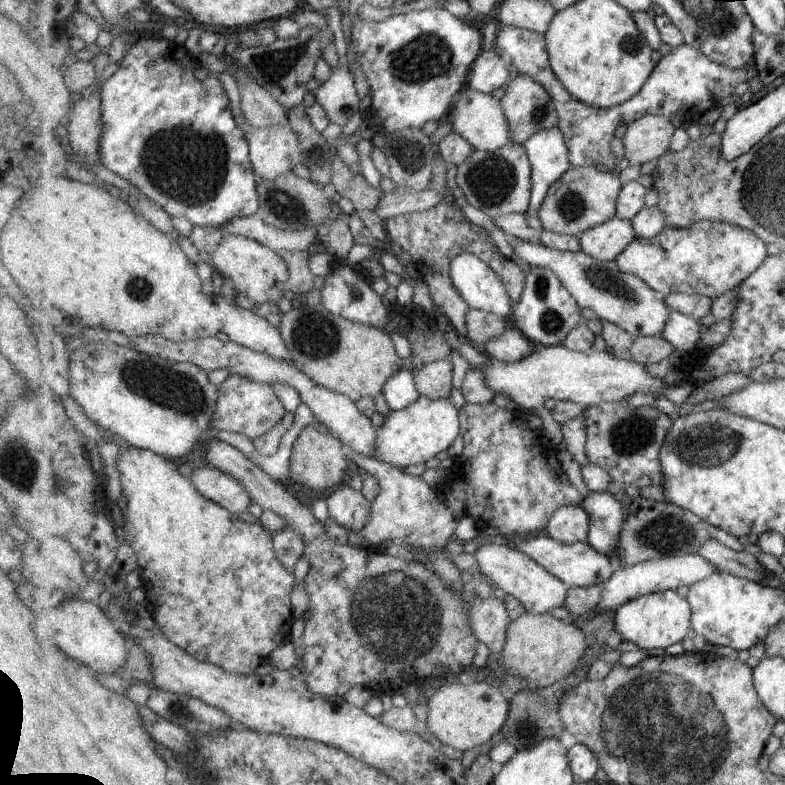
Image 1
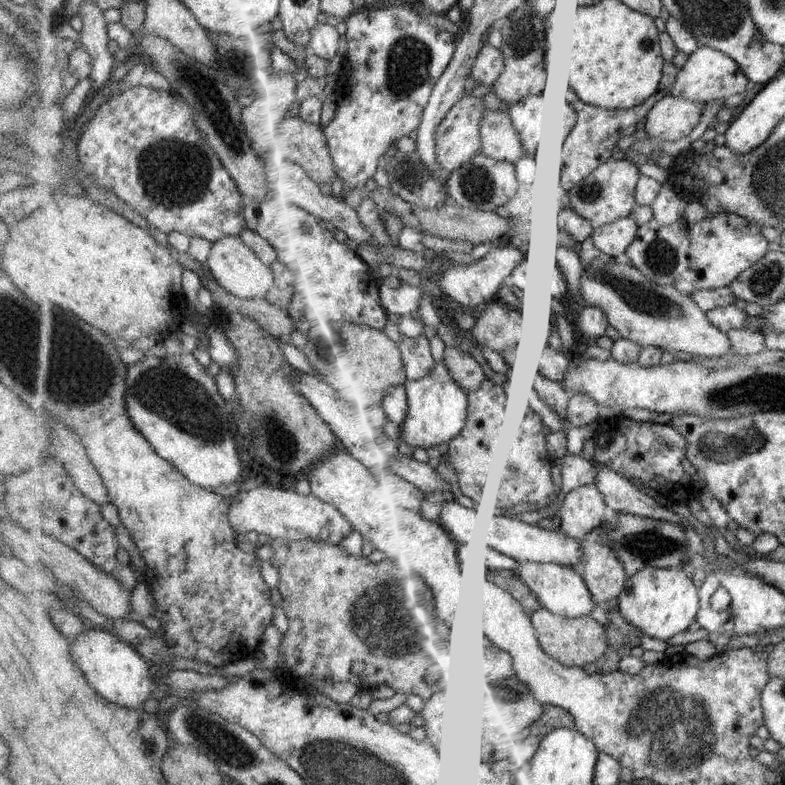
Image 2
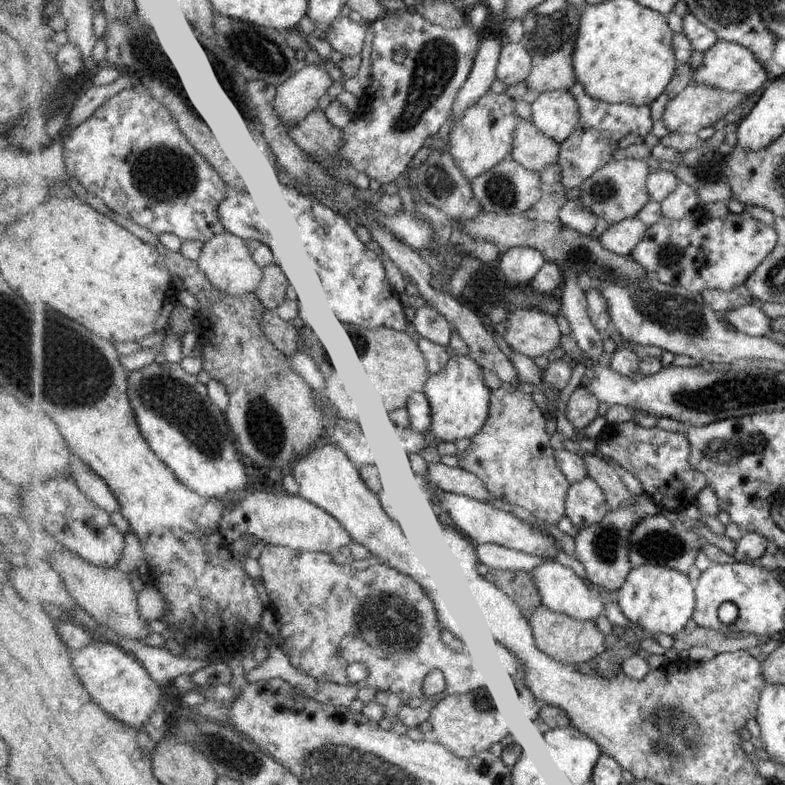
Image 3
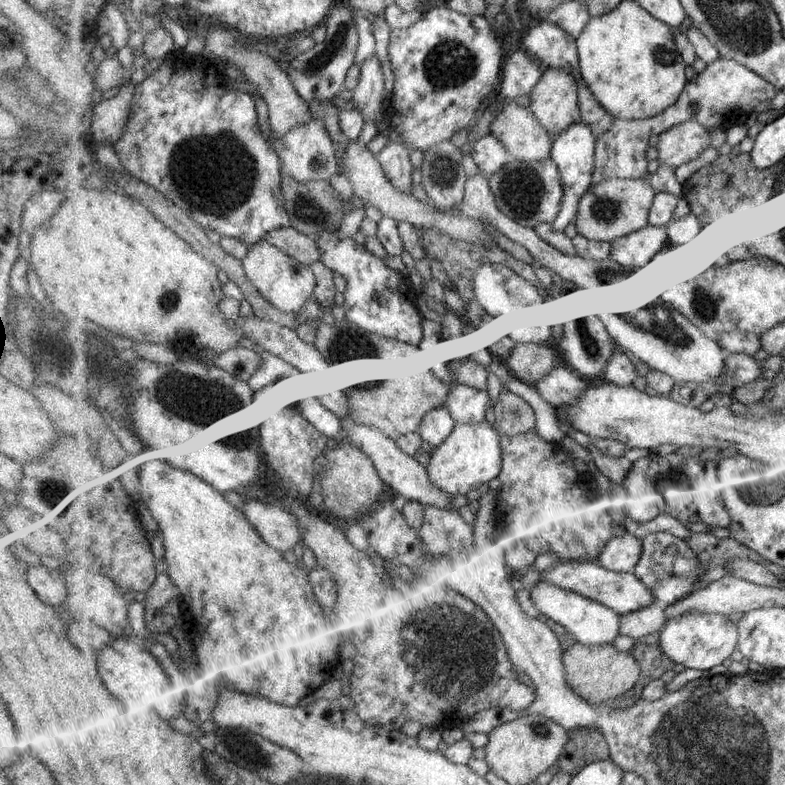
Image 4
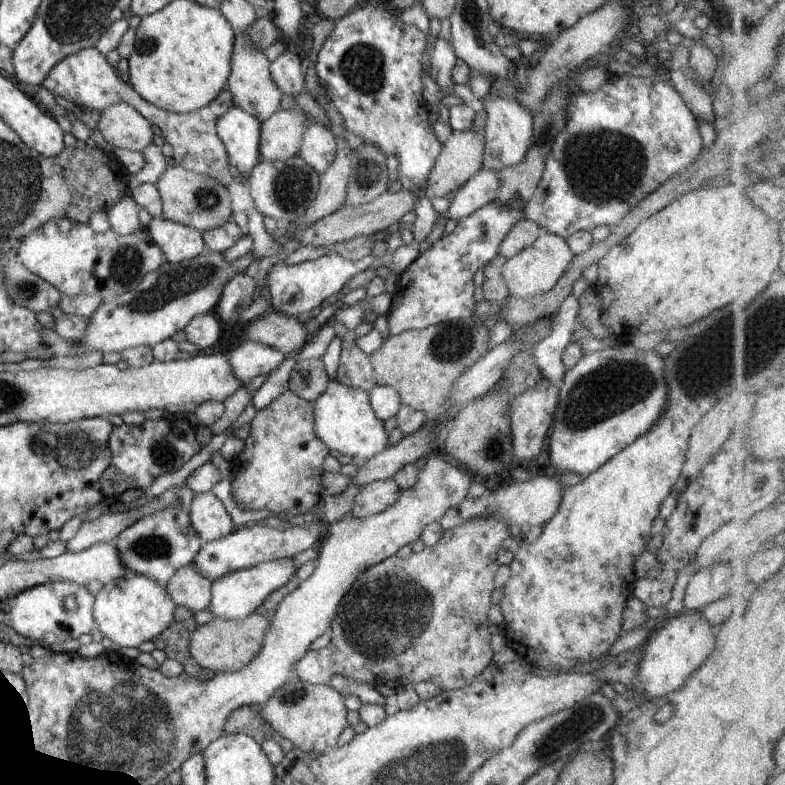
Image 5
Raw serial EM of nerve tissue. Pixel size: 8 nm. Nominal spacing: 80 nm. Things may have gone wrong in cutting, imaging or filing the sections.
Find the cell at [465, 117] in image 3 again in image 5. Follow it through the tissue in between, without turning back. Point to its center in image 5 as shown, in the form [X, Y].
[315, 149]

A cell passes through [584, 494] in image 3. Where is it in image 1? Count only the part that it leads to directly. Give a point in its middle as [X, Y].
[571, 525]

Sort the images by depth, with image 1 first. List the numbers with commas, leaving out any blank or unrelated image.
1, 4, 5, 2, 3

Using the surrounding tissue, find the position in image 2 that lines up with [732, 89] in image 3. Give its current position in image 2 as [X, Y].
[718, 96]

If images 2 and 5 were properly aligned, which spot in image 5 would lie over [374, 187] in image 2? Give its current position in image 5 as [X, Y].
[395, 194]

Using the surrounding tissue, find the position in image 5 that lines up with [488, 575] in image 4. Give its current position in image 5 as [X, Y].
[348, 543]

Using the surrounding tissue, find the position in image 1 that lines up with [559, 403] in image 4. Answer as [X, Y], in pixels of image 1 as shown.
[520, 369]

